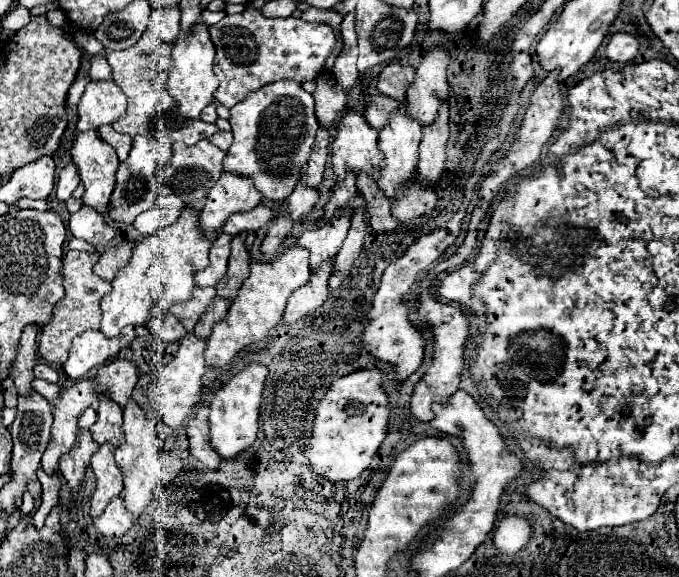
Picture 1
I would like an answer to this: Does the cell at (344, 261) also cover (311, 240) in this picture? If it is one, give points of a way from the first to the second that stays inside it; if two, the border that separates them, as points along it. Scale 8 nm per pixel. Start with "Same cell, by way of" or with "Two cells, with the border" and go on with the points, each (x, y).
Two cells, with the border (332, 261), (340, 252), (344, 239), (347, 237), (351, 227), (351, 216), (355, 209)

